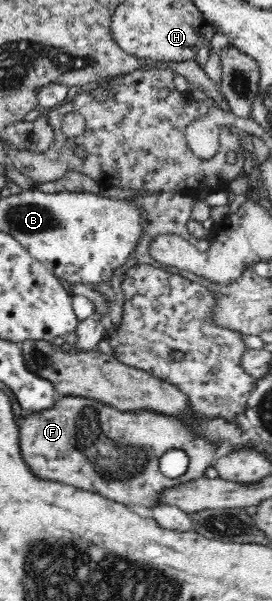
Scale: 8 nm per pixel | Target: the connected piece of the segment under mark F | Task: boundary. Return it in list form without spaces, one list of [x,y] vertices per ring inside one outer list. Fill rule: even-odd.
[[[59,396],[49,410],[29,413],[19,427],[21,456],[37,478],[91,490],[129,506],[143,505],[151,508],[159,505],[161,491],[203,477],[205,471],[224,452],[221,450],[224,443],[209,443],[197,435],[194,432],[194,422],[190,420],[165,416],[153,410],[121,412],[103,402],[82,396]],[[171,449],[183,450],[189,455],[187,472],[177,478],[163,476],[158,467],[160,456]]]

